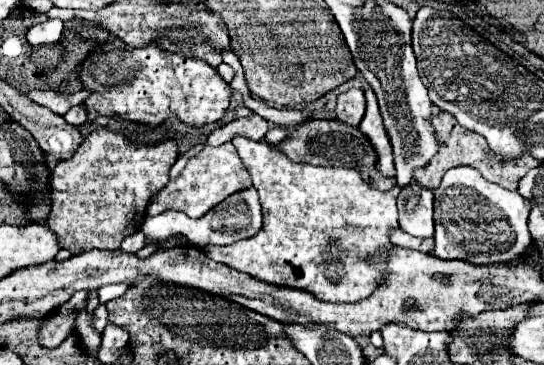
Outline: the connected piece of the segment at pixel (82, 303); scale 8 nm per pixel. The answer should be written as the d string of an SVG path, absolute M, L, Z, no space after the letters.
M81 290L77 294L73 294L65 304L57 306L47 322L41 324L39 328L39 344L45 346L45 348L57 348L69 334L75 334L77 330L77 324L75 324L75 318L81 310L87 308L87 298L89 298L89 292Z

